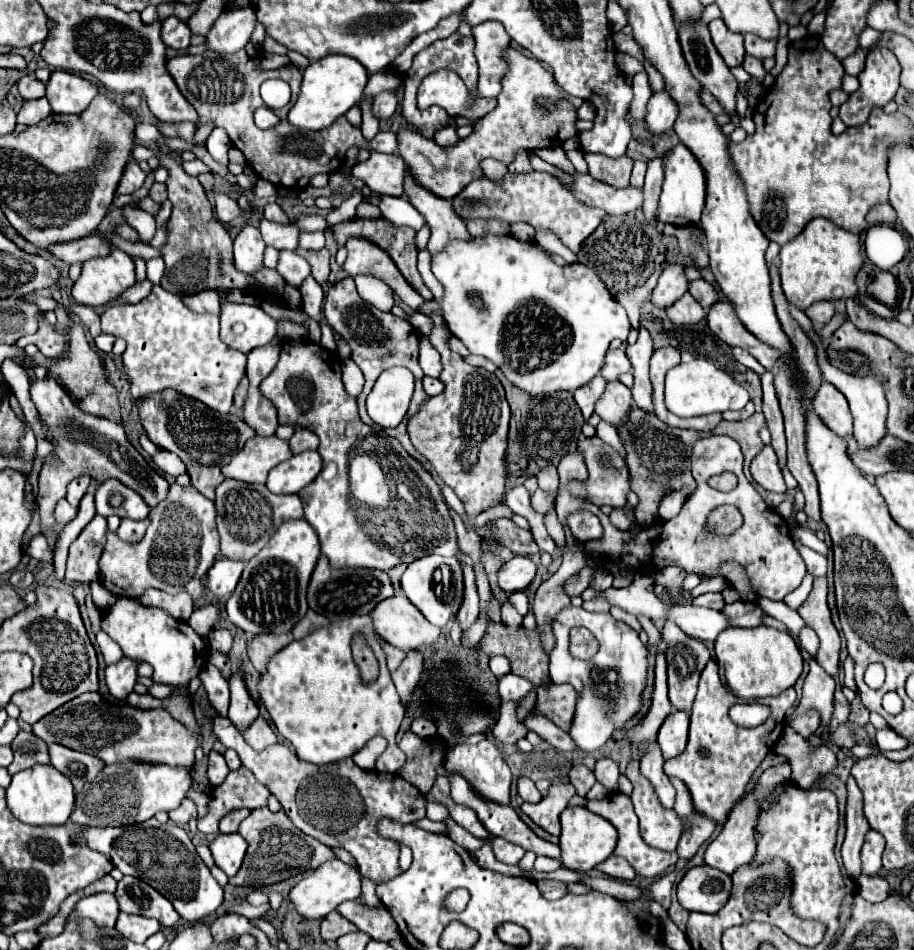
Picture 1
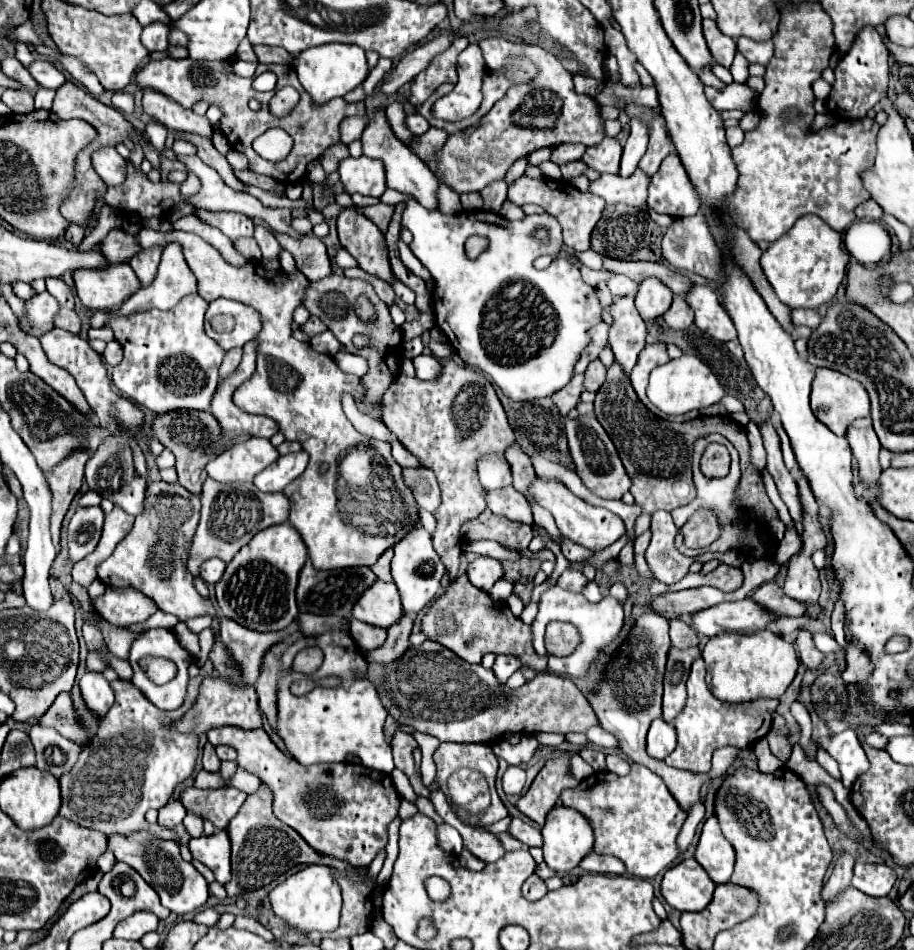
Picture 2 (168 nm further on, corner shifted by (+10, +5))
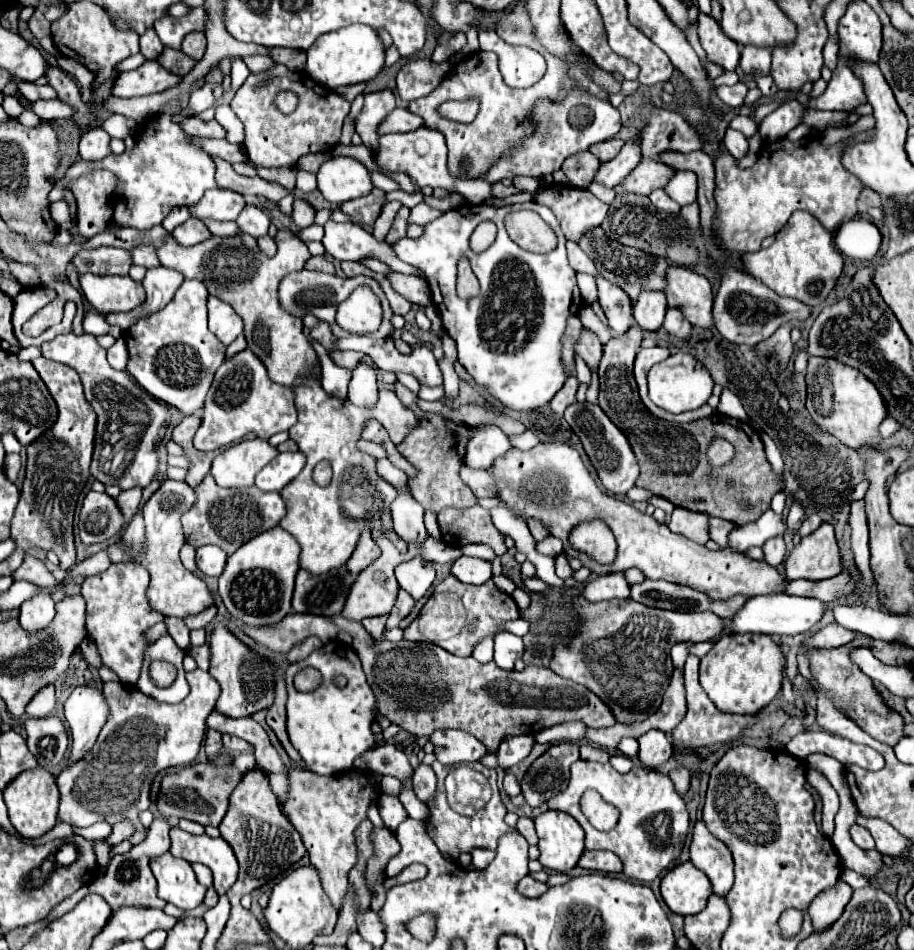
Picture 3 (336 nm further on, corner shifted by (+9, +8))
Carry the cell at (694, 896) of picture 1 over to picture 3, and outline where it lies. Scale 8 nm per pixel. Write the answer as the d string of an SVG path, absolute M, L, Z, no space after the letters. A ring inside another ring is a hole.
M691 860L677 864L661 880L661 896L665 904L681 916L701 912L711 894L711 882L707 882L707 876L695 868Z

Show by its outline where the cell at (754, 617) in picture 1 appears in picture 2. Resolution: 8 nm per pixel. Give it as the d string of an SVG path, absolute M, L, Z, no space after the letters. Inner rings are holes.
M768 581L762 587L758 587L752 593L752 599L766 605L772 613L776 613L780 617L802 617L808 609L806 603L784 595L782 587L778 587L774 581Z

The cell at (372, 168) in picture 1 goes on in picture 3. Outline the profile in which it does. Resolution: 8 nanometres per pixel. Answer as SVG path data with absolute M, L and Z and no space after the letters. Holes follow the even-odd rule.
M333 156L317 172L317 188L329 202L343 204L371 194L369 170L355 158Z

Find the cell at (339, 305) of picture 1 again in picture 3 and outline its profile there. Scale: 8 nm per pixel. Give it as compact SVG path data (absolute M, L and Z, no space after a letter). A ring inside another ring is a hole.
M301 270L297 274L287 274L283 280L281 280L281 286L279 286L279 300L283 304L283 308L295 316L305 316L305 314L313 314L317 316L319 320L325 320L331 328L333 328L333 334L339 336L339 332L343 332L343 328L335 322L335 314L337 314L337 308L339 304L359 286L359 284L367 284L379 298L381 298L381 304L383 304L383 326L377 330L377 338L387 338L391 336L393 332L393 324L391 324L391 308L389 308L389 302L379 286L377 280L373 278L367 278L367 276L357 276L357 278L339 278L339 276L331 276L331 274L323 274L323 272L311 272L311 270Z

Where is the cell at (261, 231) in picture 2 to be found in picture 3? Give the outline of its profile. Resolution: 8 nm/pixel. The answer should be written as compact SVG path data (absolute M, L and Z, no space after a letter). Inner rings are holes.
M245 206L243 212L239 214L237 218L237 224L243 232L251 234L253 238L263 238L267 236L267 230L271 226L271 220L267 216L267 212L263 212L261 208L255 208L255 206Z

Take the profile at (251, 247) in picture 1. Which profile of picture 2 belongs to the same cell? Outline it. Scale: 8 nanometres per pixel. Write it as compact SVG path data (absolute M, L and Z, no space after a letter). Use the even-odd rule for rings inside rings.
M194 209L192 211L194 217L198 217L200 221L204 221L210 227L220 229L226 237L230 237L232 241L238 237L252 237L254 233L254 221L250 217L246 217L244 213L226 213L226 211L206 211L206 209Z

